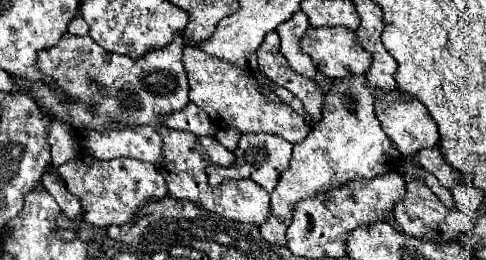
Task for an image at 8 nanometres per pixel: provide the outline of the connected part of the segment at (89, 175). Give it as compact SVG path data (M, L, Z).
M78 152L76 156L78 158L72 158L70 162L58 166L56 170L66 182L68 192L80 200L84 208L84 222L90 222L94 226L126 224L130 218L136 216L140 206L152 200L162 200L168 194L166 180L150 162L142 162L134 158L116 158L102 162L82 152Z

